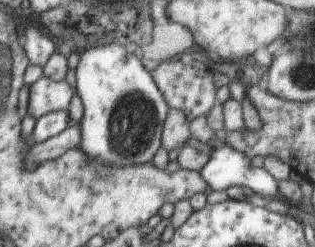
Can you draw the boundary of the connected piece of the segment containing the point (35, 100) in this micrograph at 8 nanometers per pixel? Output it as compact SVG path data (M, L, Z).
M43 76L30 86L28 114L38 120L52 111L68 111L74 94L74 88L65 79L52 82Z

